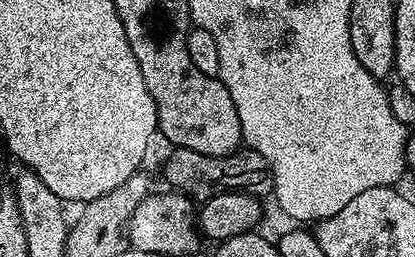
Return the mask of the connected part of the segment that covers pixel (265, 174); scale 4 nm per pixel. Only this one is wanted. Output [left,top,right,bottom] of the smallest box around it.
[165,147,273,203]

